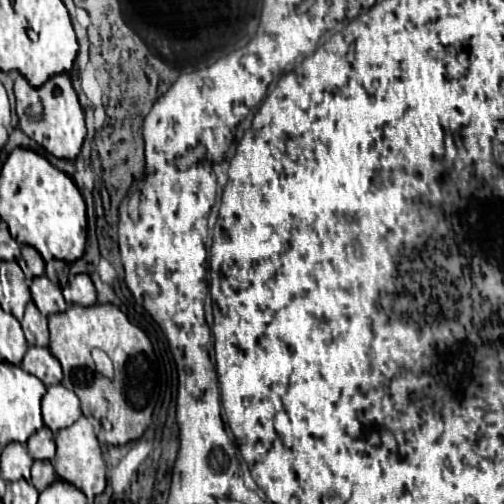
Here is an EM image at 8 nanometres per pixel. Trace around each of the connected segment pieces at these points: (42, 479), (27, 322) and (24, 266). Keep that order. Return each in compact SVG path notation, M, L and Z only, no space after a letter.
M34 461L34 465L32 465L32 483L36 485L36 489L42 491L48 485L52 485L54 481L56 481L56 473L54 473L54 467L50 465L50 461Z
M30 301L26 305L26 315L22 319L22 329L26 335L28 345L36 347L48 347L48 323L46 317L38 311L38 307Z
M30 245L22 247L18 264L28 280L32 280L34 277L44 275L45 273L45 262L42 259L42 255L38 251L34 251L34 247Z

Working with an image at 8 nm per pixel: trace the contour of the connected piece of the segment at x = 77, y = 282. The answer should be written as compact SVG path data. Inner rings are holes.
M76 275L70 279L70 283L62 289L64 299L68 305L94 305L96 303L96 289L88 275Z

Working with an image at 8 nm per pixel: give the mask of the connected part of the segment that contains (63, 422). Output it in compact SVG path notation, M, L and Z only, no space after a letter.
M64 385L48 387L42 399L42 419L46 427L56 433L58 429L70 427L80 415L80 401L74 391L68 391Z

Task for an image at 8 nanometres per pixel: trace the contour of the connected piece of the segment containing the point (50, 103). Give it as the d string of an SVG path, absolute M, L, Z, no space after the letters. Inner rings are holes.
M66 73L54 75L42 87L34 89L22 75L18 75L14 81L14 95L16 95L16 115L20 121L20 129L40 147L44 147L50 155L74 161L80 155L86 137L86 125L84 125L84 111L78 103L78 95L72 87L70 77Z

